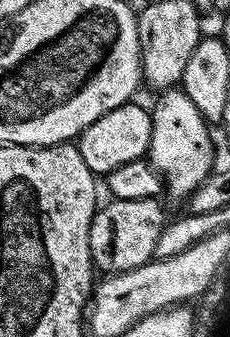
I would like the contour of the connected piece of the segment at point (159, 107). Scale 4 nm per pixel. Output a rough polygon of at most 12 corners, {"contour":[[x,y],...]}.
{"contour":[[181,89],[149,110],[148,161],[185,198],[214,165],[211,126]]}

